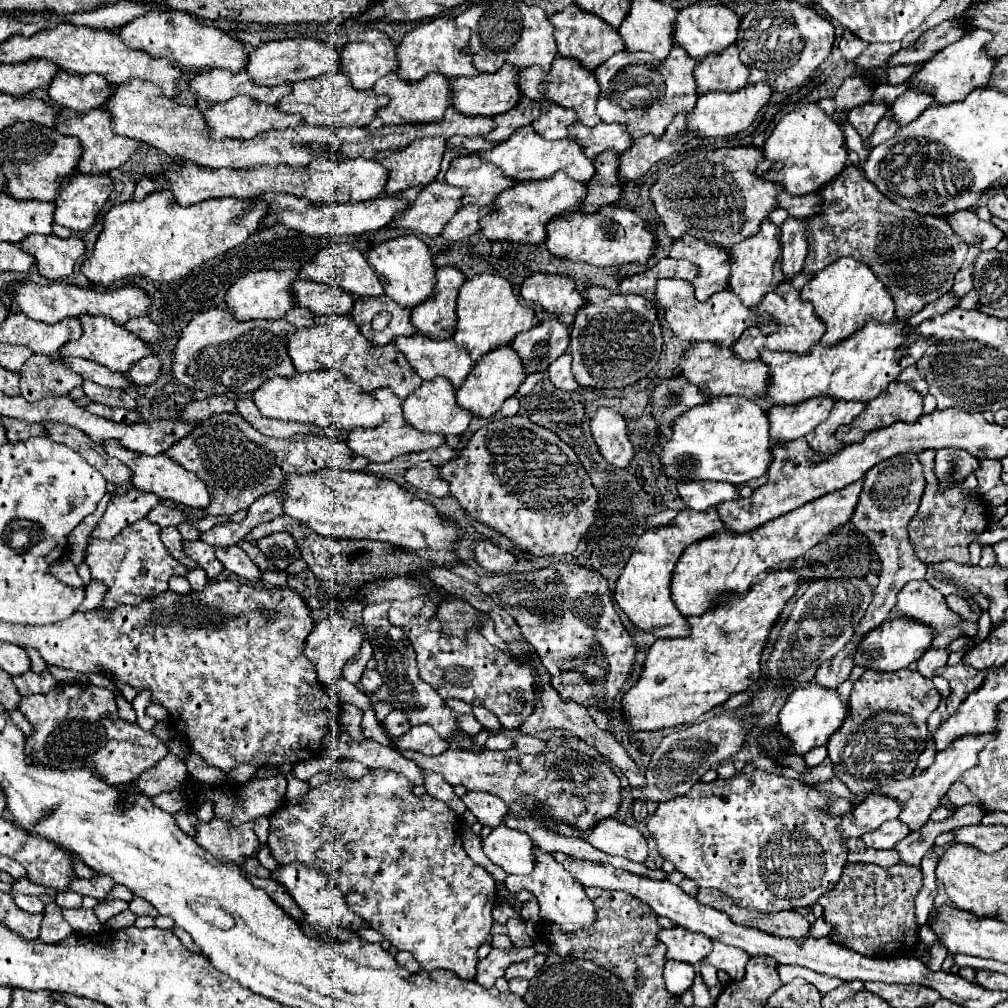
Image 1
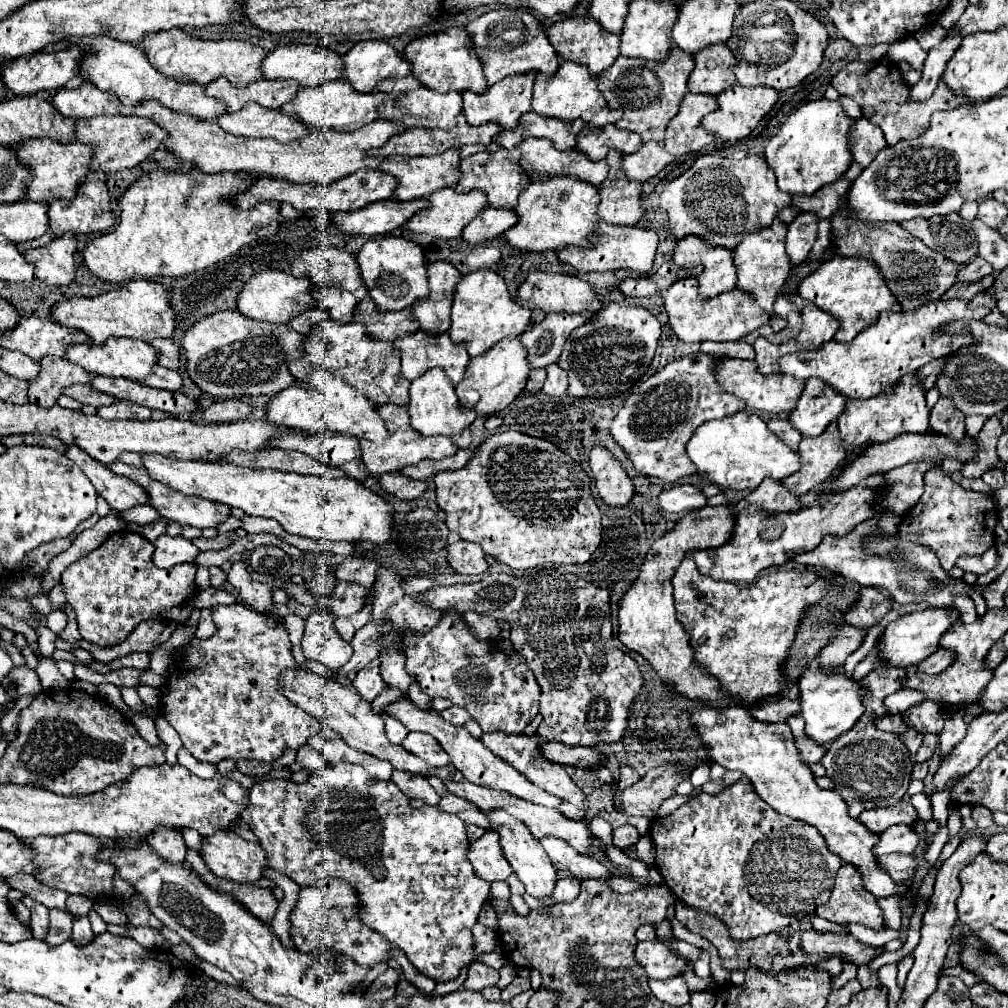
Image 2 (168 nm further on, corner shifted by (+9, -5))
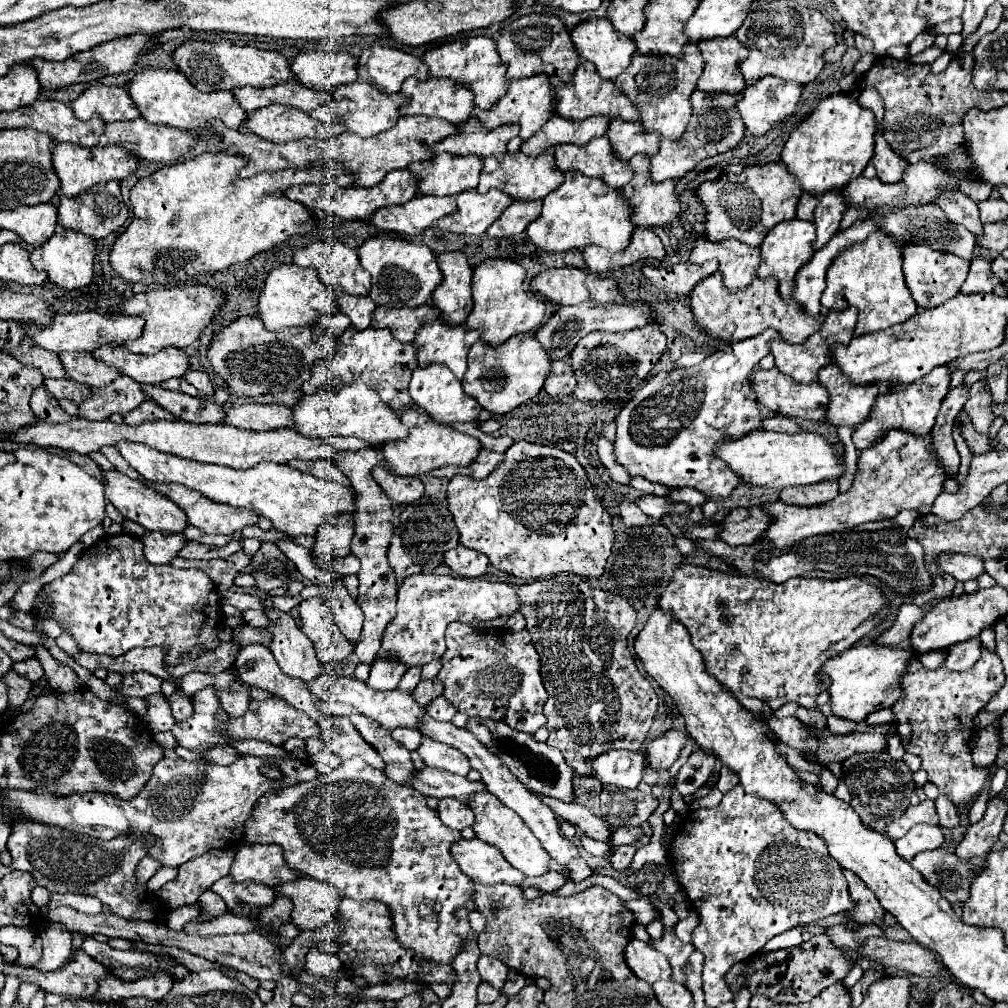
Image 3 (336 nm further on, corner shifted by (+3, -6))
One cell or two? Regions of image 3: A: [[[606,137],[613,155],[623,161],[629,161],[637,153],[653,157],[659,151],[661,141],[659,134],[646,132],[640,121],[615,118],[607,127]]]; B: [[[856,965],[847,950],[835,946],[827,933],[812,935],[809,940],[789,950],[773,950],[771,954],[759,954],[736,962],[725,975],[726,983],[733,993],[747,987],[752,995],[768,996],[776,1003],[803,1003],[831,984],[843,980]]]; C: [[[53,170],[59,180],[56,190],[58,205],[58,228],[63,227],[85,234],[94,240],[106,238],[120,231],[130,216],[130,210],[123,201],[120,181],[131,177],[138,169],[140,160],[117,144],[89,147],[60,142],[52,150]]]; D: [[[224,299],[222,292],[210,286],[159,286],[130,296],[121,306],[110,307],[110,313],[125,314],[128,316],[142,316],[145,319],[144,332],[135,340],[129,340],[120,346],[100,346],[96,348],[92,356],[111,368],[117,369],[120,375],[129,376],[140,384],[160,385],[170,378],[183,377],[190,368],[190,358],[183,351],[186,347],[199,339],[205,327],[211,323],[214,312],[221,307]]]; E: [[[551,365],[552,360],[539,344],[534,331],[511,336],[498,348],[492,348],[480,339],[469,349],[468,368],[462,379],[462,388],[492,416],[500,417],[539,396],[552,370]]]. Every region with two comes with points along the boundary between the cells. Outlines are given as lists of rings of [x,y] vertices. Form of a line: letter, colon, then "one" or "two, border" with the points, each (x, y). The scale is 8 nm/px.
A: one
B: one
C: two, border (119, 181), (99, 182), (78, 195), (72, 197), (61, 195), (56, 198)
D: two, border (120, 345), (135, 353), (146, 354), (154, 353), (166, 346), (179, 347), (182, 350)
E: one

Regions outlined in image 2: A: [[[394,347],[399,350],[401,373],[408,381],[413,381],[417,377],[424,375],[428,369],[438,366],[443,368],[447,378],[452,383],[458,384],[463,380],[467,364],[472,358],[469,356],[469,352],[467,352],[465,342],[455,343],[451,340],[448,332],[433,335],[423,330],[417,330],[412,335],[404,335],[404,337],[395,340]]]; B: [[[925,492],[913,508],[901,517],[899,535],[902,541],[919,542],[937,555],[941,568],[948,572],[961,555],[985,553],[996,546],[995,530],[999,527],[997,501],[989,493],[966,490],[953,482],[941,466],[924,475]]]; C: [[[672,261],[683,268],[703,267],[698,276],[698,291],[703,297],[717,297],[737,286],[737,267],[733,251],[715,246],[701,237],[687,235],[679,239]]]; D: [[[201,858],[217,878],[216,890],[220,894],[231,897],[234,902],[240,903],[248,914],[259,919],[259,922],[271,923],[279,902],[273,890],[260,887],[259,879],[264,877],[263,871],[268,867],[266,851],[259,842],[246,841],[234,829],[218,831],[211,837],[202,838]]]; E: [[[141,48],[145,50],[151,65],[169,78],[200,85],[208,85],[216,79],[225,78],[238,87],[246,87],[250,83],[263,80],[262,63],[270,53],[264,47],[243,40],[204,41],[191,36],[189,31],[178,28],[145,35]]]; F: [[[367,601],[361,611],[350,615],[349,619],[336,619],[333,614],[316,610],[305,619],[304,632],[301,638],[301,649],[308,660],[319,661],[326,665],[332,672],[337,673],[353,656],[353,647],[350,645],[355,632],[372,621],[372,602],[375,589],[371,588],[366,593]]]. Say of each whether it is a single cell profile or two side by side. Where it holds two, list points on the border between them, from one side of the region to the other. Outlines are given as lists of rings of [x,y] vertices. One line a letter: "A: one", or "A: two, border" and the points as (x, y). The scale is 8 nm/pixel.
A: one
B: one
C: one
D: two, border (218, 880), (227, 878), (238, 882), (254, 882), (256, 884)
E: one
F: two, border (336, 619), (333, 622), (336, 631), (349, 642)

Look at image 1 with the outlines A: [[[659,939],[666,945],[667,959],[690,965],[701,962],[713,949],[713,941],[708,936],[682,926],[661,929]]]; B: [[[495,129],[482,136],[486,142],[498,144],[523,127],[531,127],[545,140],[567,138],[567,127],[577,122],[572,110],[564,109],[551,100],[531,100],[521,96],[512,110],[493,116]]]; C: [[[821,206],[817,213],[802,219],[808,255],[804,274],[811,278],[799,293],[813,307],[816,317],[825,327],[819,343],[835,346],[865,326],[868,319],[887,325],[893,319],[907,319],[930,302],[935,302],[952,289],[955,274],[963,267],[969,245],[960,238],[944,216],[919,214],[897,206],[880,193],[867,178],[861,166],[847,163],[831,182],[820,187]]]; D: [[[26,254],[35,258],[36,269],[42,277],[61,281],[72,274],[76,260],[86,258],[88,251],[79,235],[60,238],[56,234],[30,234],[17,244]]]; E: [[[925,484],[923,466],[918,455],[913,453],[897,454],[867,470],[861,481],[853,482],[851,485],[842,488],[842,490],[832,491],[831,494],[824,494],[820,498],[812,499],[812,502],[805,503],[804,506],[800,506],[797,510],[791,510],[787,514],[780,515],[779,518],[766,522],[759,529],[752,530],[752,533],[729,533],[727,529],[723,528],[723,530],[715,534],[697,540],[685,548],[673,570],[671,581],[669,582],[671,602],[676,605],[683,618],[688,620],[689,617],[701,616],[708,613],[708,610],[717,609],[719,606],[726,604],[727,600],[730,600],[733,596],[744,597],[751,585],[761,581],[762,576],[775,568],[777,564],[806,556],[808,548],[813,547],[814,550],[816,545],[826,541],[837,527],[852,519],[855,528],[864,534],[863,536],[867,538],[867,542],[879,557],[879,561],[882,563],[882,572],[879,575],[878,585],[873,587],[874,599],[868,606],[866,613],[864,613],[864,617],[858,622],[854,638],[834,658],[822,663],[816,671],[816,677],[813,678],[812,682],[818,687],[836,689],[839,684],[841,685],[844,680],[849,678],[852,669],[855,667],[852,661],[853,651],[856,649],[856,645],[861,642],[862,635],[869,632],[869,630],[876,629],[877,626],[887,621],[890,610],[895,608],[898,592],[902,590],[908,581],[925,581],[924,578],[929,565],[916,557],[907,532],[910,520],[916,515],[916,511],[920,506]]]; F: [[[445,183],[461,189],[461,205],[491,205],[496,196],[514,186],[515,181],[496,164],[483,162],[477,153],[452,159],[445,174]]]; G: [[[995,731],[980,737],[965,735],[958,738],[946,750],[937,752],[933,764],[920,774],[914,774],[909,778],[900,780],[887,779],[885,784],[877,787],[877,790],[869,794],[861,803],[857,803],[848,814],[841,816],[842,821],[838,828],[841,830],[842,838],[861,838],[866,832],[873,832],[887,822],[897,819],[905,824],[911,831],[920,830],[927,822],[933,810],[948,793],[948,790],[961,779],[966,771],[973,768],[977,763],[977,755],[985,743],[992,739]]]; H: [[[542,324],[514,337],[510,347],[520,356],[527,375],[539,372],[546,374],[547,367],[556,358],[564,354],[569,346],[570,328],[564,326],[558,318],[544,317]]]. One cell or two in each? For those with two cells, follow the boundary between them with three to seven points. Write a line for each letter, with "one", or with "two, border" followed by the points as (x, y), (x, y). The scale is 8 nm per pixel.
A: one
B: one
C: two, border (811, 278), (838, 257), (854, 257), (871, 271), (890, 294), (895, 318)
D: one
E: two, border (862, 480), (861, 490), (850, 516), (851, 518)
F: one
G: two, border (874, 792), (891, 797), (900, 806), (897, 819)
H: one

